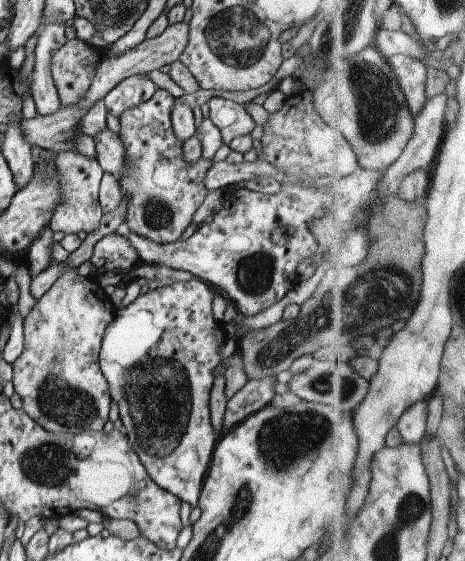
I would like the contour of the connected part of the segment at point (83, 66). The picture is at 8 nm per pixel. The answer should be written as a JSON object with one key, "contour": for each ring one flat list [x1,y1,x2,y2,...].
{"contour":[[78,38,67,40,50,58,50,74,61,102,61,106,74,106,86,98,86,92,92,84,92,78,98,70,101,59,90,48,90,44]]}

